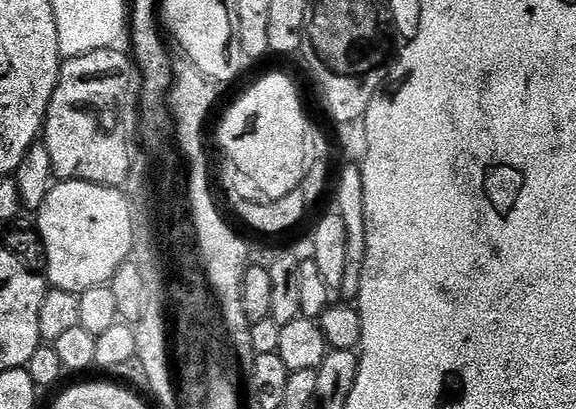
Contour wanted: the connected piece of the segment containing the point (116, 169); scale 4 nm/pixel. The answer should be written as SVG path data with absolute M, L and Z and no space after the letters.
M117 47L100 49L99 51L91 51L87 55L79 55L78 57L62 60L59 83L53 92L53 98L49 104L49 110L45 116L45 124L43 126L43 144L51 155L51 167L54 174L62 181L86 181L96 185L121 187L124 186L125 181L128 179L130 169L135 165L135 161L129 158L129 144L134 144L135 134L137 133L139 76L138 69L131 60L130 54L125 51L120 53L119 50L120 48Z

